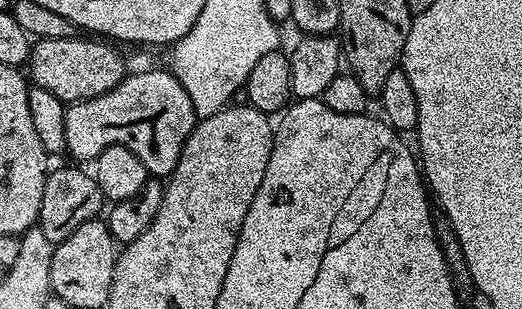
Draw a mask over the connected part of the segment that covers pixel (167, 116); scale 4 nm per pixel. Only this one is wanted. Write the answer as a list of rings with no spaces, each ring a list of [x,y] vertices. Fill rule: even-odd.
[[[169,70],[138,71],[127,74],[116,89],[100,97],[69,104],[64,117],[66,151],[71,160],[93,161],[104,149],[124,145],[144,161],[154,177],[169,177],[180,161],[180,153],[192,133],[196,116],[184,85]]]

